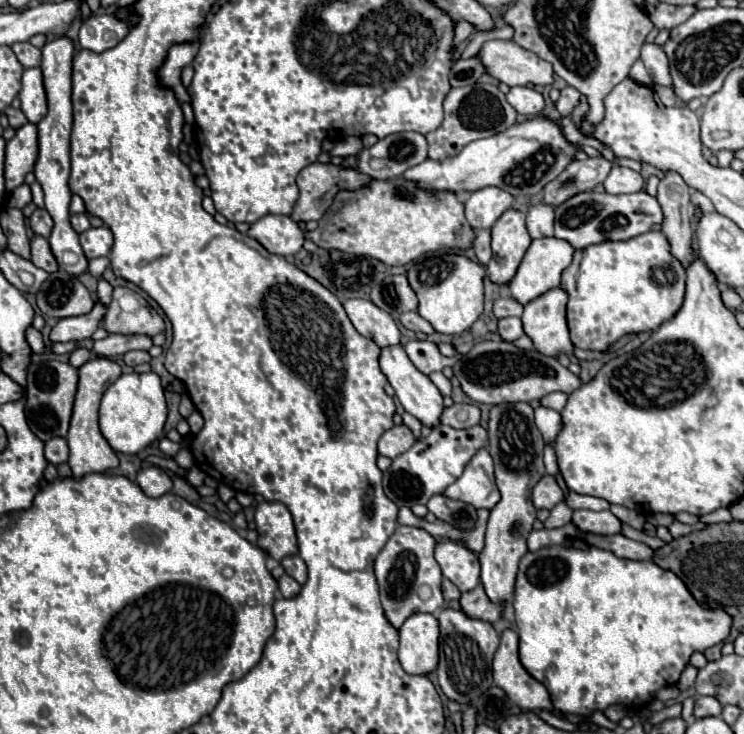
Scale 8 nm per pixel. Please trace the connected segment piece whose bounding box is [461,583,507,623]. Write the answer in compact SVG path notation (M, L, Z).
M479 583L473 591L467 591L461 595L461 609L467 611L467 615L495 623L497 619L501 619L505 615L507 603L493 603L487 593L485 587Z

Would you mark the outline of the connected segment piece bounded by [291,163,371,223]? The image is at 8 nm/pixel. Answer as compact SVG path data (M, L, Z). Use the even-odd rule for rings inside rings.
M311 163L297 175L299 187L299 201L291 213L293 221L319 221L323 213L329 209L331 199L339 187L355 189L369 183L371 177L365 177L359 171L335 167L335 165L321 165Z

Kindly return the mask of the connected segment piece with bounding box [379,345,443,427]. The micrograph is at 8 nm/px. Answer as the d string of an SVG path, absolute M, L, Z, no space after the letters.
M403 345L383 347L381 355L379 355L379 367L381 367L383 375L387 377L387 381L391 383L391 387L395 389L395 395L401 401L401 405L405 407L405 411L411 413L413 417L417 417L423 425L437 427L439 425L439 415L443 411L443 397L441 397L439 389L431 383L431 379L427 375L423 375L421 371L417 371L417 367L407 357Z

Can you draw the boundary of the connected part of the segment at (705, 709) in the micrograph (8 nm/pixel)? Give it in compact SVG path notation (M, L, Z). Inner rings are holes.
M697 697L695 699L695 717L719 717L721 715L721 703L715 697Z

